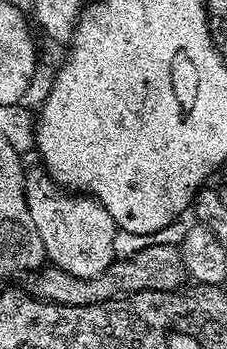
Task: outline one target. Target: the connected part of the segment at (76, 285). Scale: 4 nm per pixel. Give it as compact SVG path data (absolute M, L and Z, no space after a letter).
M154 245L128 258L116 257L115 261L109 264L109 268L105 268L105 272L92 278L69 276L61 268L47 264L34 275L33 281L35 281L34 297L42 298L44 302L62 306L88 306L110 302L120 296L130 296L137 292L178 290L188 281L188 277L178 246Z

